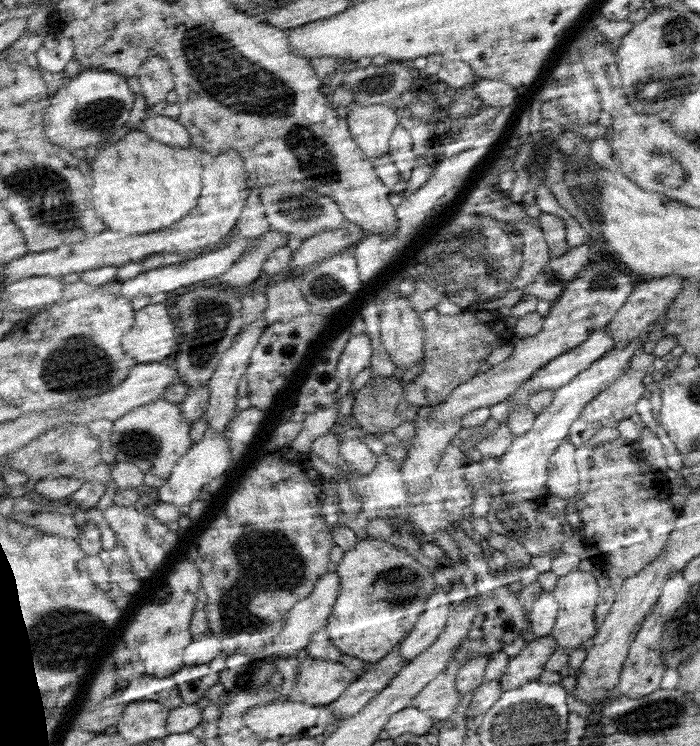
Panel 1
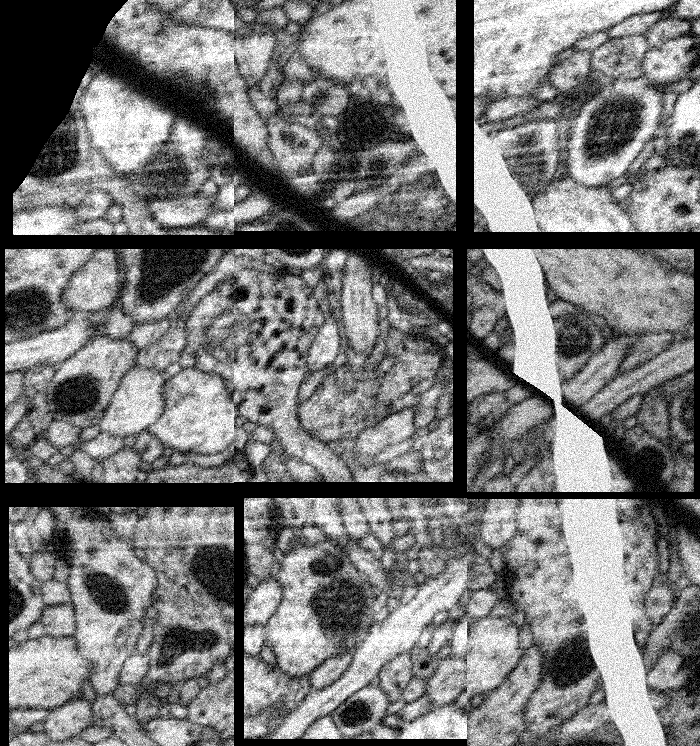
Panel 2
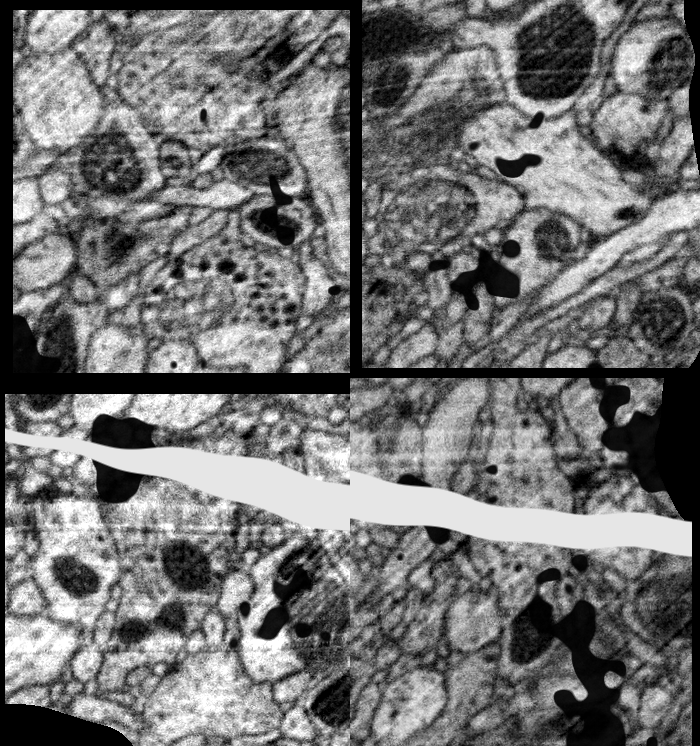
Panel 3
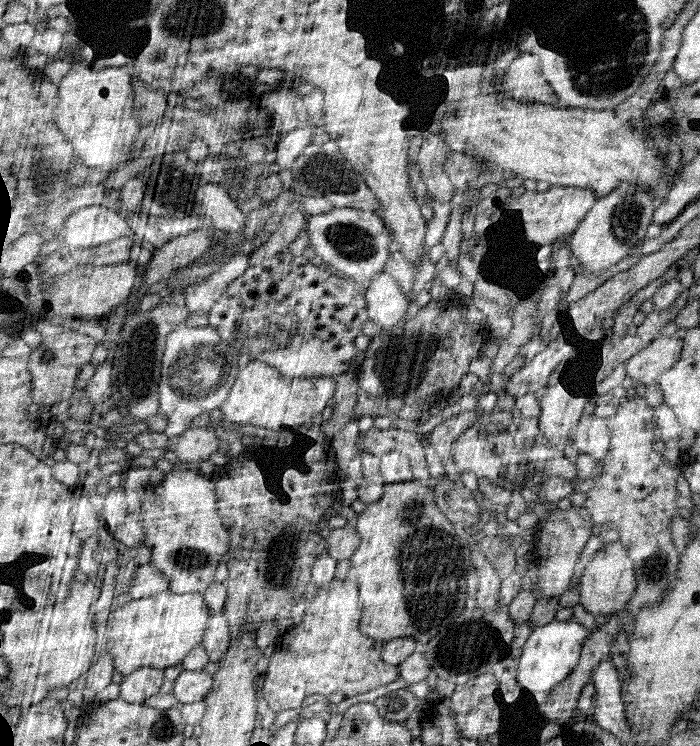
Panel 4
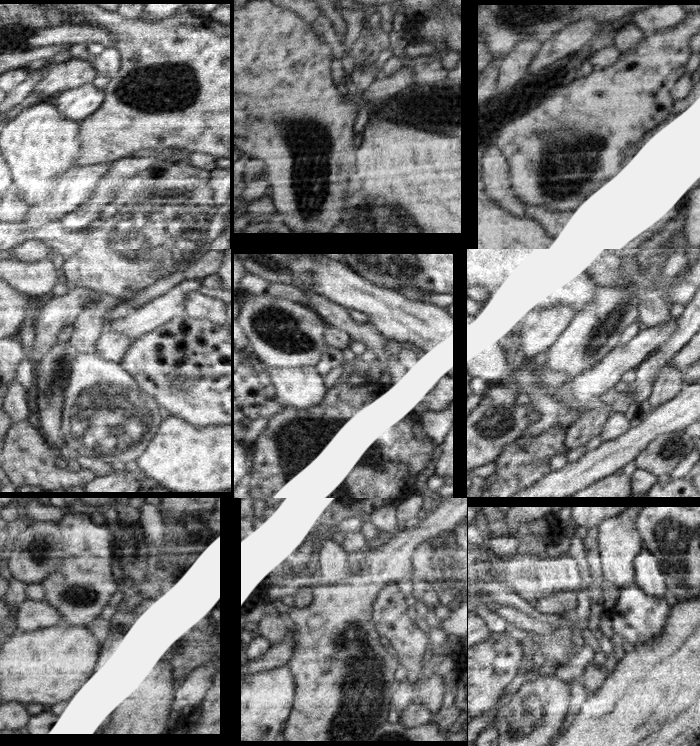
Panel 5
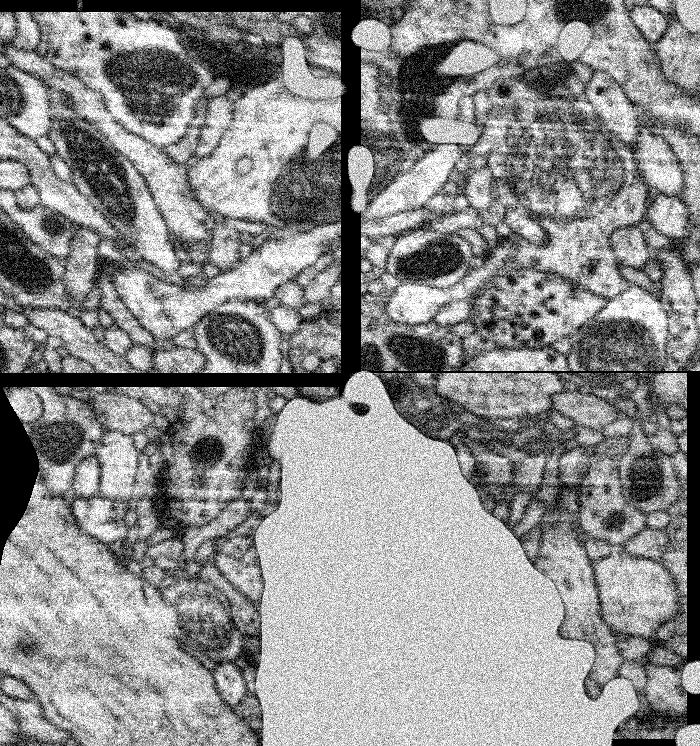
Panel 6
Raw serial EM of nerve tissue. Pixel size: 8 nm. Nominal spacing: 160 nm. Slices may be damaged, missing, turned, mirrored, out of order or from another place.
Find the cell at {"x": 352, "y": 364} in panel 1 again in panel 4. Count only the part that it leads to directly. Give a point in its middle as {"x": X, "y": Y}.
{"x": 387, "y": 306}

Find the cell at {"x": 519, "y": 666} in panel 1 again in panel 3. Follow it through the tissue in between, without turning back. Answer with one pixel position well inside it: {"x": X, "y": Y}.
{"x": 421, "y": 638}

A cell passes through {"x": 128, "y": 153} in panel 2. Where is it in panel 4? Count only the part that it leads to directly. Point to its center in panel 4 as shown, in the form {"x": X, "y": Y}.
{"x": 98, "y": 117}

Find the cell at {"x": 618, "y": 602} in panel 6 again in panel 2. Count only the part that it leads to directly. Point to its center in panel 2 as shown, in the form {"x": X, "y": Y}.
{"x": 47, "y": 672}

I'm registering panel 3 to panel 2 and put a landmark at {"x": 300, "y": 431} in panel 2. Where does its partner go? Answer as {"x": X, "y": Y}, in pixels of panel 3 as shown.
{"x": 292, "y": 398}

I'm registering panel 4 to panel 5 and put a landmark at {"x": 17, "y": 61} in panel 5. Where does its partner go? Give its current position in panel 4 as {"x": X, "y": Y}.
{"x": 48, "y": 13}

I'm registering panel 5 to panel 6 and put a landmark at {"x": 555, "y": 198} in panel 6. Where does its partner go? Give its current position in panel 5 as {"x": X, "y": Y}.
{"x": 167, "y": 260}

